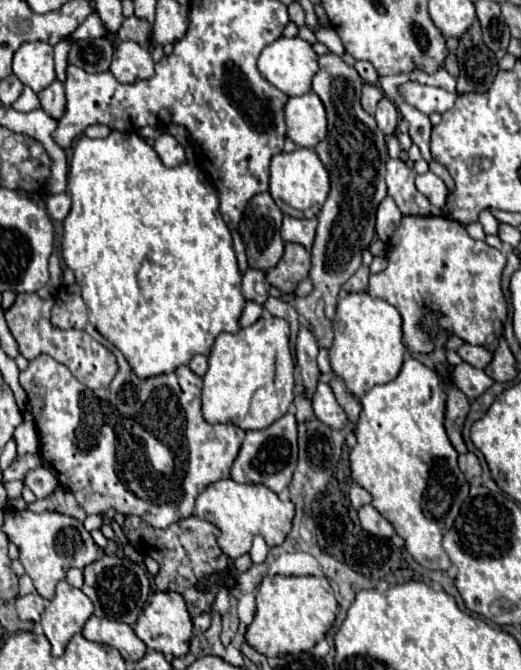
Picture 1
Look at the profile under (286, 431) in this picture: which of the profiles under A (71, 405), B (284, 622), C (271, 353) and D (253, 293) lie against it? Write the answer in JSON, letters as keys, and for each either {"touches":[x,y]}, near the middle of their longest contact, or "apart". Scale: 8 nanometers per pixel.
{"A":{"touches":[237,453]},"B":"apart","C":{"touches":[270,424]},"D":"apart"}

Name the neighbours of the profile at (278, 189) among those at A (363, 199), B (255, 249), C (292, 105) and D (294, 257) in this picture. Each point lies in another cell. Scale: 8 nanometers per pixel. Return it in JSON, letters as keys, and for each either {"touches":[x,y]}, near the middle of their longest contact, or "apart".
{"A":{"touches":[328,177]},"B":{"touches":[275,203]},"C":{"touches":[306,147]},"D":"apart"}

